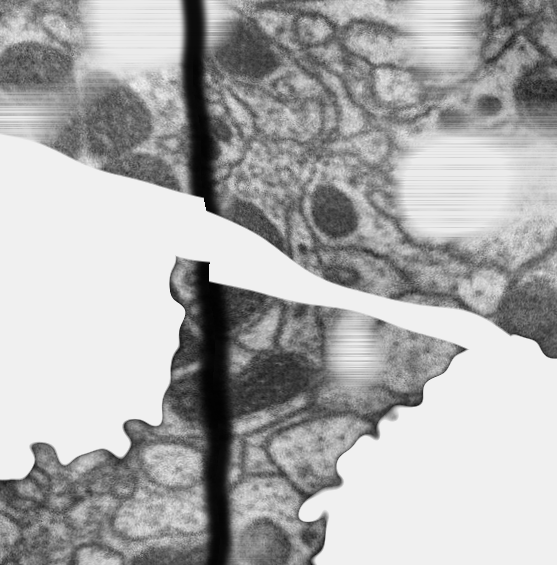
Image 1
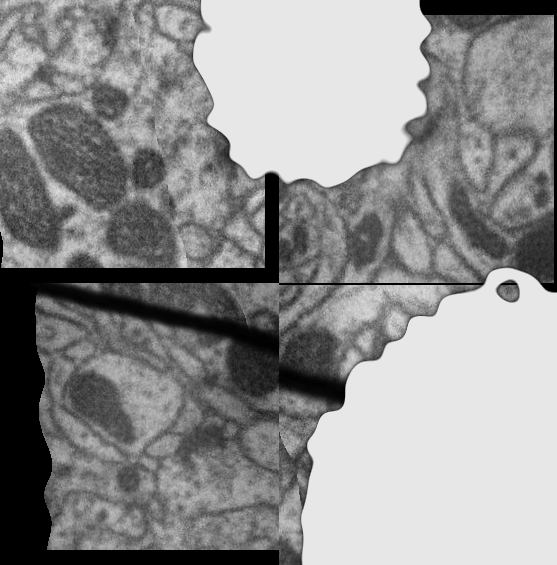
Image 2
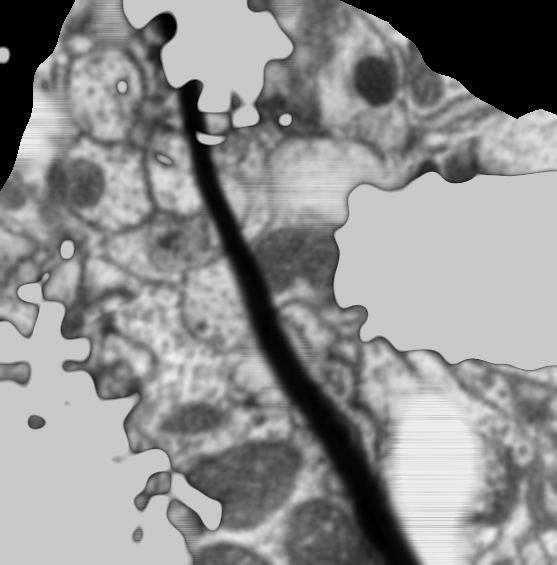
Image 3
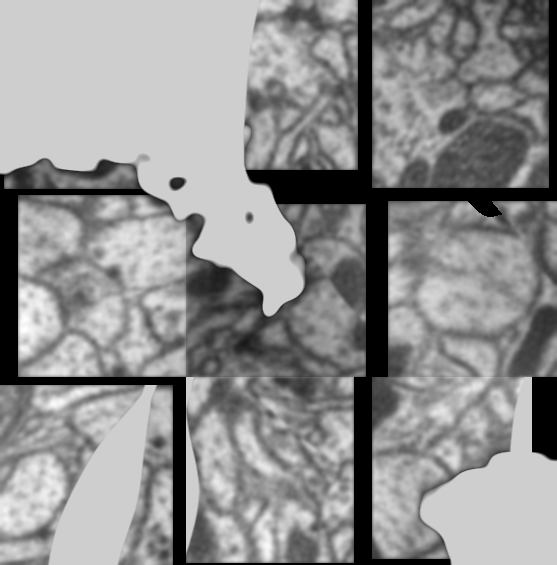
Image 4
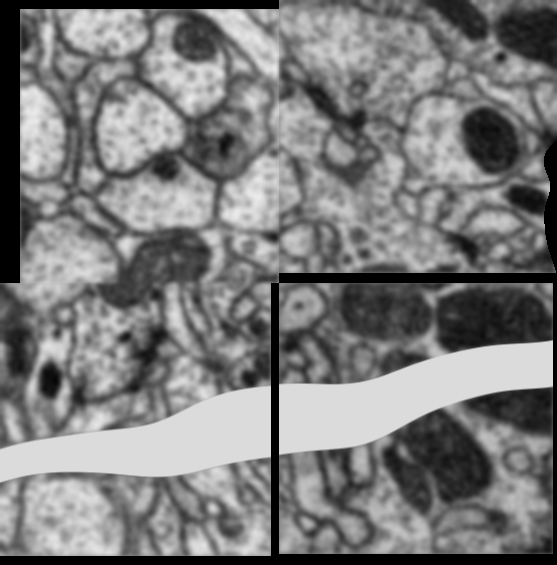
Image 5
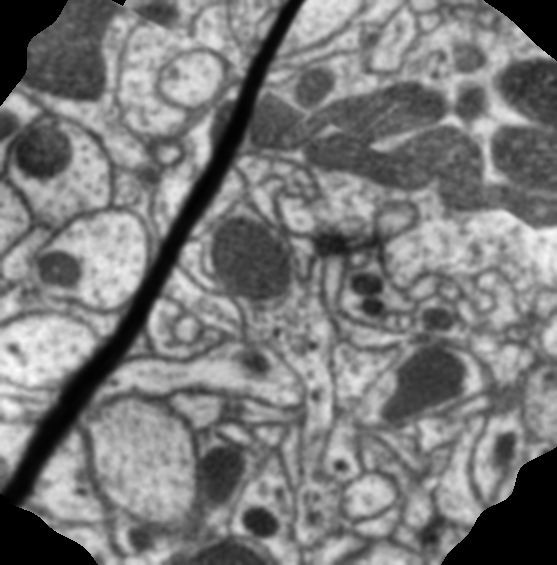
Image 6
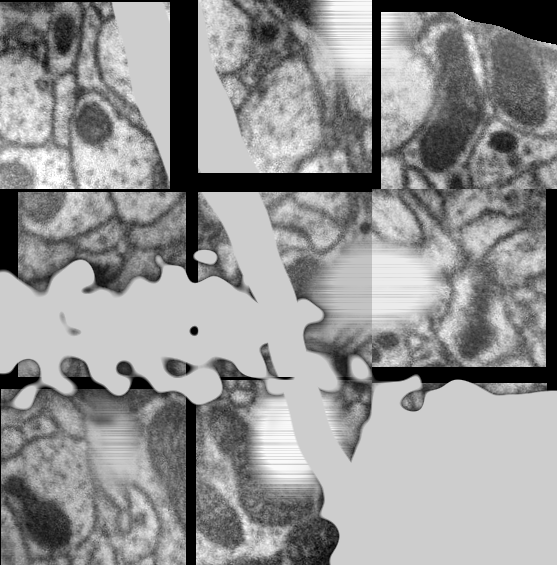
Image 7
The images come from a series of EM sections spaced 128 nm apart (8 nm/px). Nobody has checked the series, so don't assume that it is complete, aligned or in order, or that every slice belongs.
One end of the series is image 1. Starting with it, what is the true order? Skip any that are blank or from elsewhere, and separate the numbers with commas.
1, 6, 7, 2, 4, 3, 5

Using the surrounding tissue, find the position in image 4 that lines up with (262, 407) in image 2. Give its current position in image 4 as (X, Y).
(186, 327)

